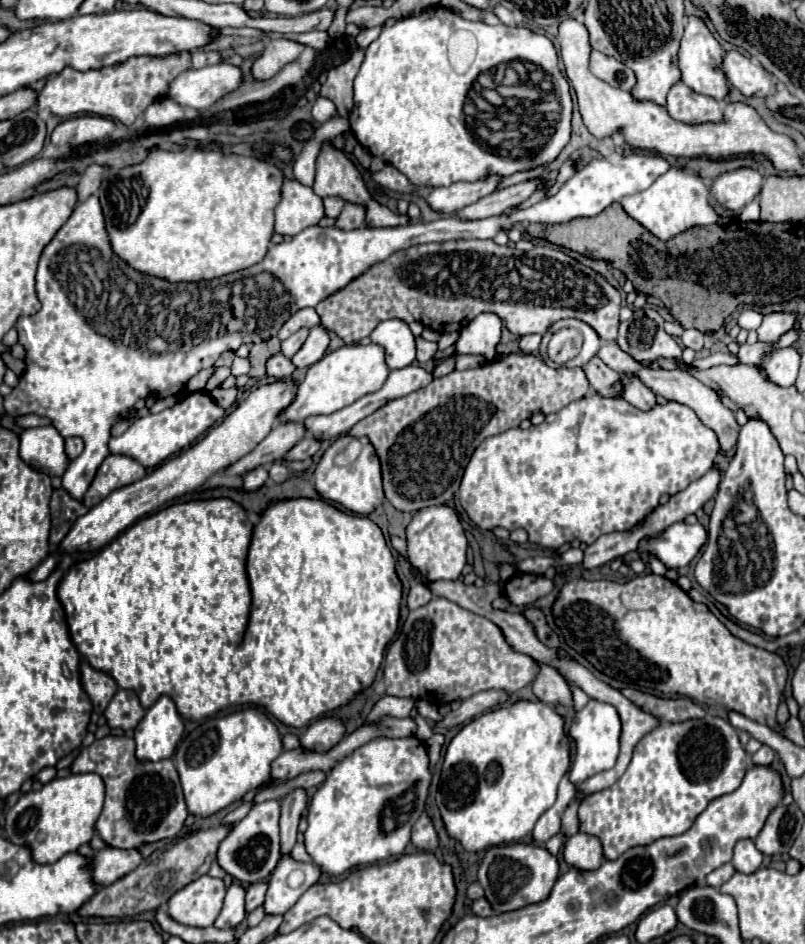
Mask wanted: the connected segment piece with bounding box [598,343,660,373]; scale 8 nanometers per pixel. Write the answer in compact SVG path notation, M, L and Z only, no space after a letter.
M606 343L600 347L598 357L614 371L618 373L634 373L636 369L660 369L660 365L656 361L652 361L650 365L642 365L638 363L634 357L628 357L628 353L624 353L616 343Z

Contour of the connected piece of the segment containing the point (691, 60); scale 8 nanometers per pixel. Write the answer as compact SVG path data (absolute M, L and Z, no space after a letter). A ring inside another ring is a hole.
M690 15L686 19L686 29L684 29L684 37L680 41L680 51L678 51L678 61L680 61L680 71L682 71L682 81L696 93L702 93L702 95L708 95L708 97L714 97L716 101L722 101L726 99L728 95L728 81L720 69L720 63L722 63L722 55L724 55L724 49L722 45L714 39L712 31L708 29L708 25L700 19L700 17L694 17Z

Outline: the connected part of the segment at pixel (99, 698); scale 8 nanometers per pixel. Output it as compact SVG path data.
M88 661L80 663L80 673L82 673L82 687L90 695L92 705L106 709L108 701L112 699L112 693L116 693L116 689L118 689L116 681L108 673L92 669L92 665L88 665Z

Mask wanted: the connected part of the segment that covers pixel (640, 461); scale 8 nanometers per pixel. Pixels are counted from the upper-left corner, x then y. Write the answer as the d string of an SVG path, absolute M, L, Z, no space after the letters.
M590 393L590 395L582 397L580 401L572 401L572 405L566 405L562 411L546 415L542 425L532 425L530 429L514 427L514 429L508 429L504 433L498 433L496 437L488 437L488 441L482 441L476 447L476 453L472 453L472 457L470 457L470 463L468 463L464 477L462 477L462 485L458 489L458 497L460 497L460 505L464 507L468 517L476 525L480 525L482 529L504 527L508 531L514 531L514 529L522 527L528 531L528 539L532 543L538 543L546 549L558 549L560 545L570 543L572 539L590 545L604 533L624 531L624 529L630 529L632 525L636 525L642 517L646 517L650 511L654 511L658 507L660 495L664 495L664 493L676 495L682 489L686 489L692 481L704 477L704 473L708 473L708 469L712 469L714 457L718 455L718 451L720 451L720 445L718 445L716 433L712 429L708 429L690 407L686 407L678 401L658 403L650 411L642 411L642 409L636 409L634 405L628 405L628 401L624 401L624 399L596 397L596 393Z

